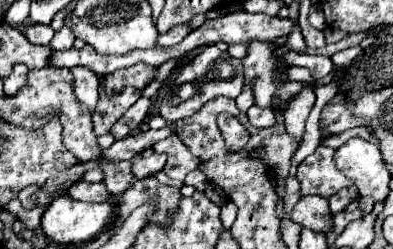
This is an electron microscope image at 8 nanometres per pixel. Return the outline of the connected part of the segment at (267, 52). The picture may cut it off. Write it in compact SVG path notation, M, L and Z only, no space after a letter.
M249 41L247 55L241 59L241 63L245 71L245 85L253 89L255 105L285 109L287 101L277 101L277 105L273 105L275 91L289 81L287 77L289 65L283 63L285 55L279 55L277 51L289 51L289 49L273 41Z

